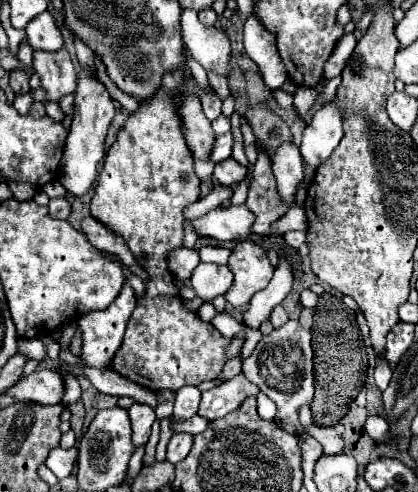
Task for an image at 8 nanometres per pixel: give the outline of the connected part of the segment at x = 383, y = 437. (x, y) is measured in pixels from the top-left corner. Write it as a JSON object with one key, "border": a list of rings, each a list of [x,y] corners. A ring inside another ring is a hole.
{"border":[[[373,414],[367,418],[367,424],[365,424],[365,430],[367,434],[373,438],[373,440],[379,440],[379,442],[391,442],[391,436],[389,436],[389,424],[385,422],[383,416],[379,414]]]}

